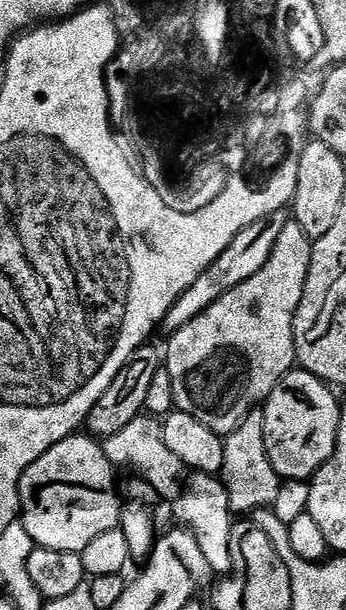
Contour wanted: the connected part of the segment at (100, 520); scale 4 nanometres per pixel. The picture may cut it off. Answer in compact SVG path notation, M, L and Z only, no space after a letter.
M84 433L69 435L38 457L20 478L20 515L35 546L79 553L94 537L117 530L122 500L116 496L115 474L103 446Z

